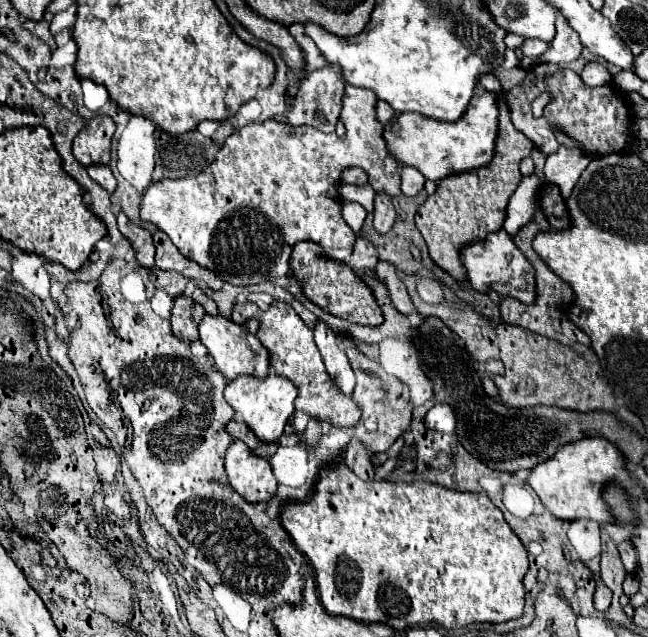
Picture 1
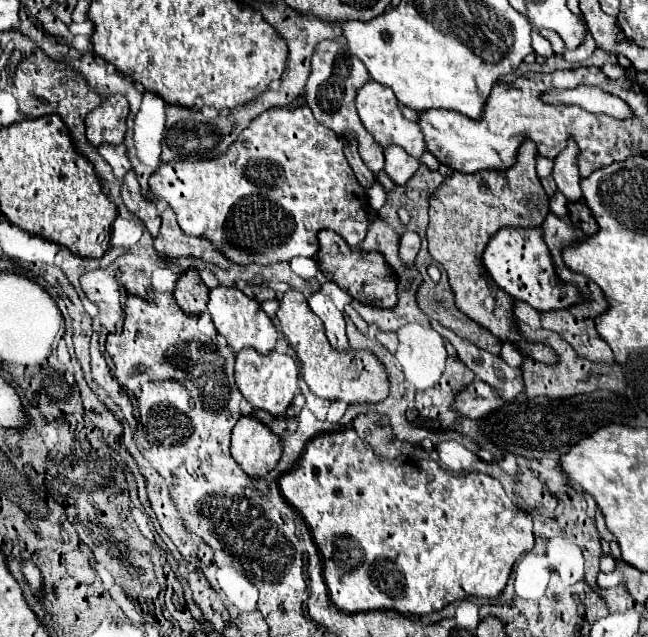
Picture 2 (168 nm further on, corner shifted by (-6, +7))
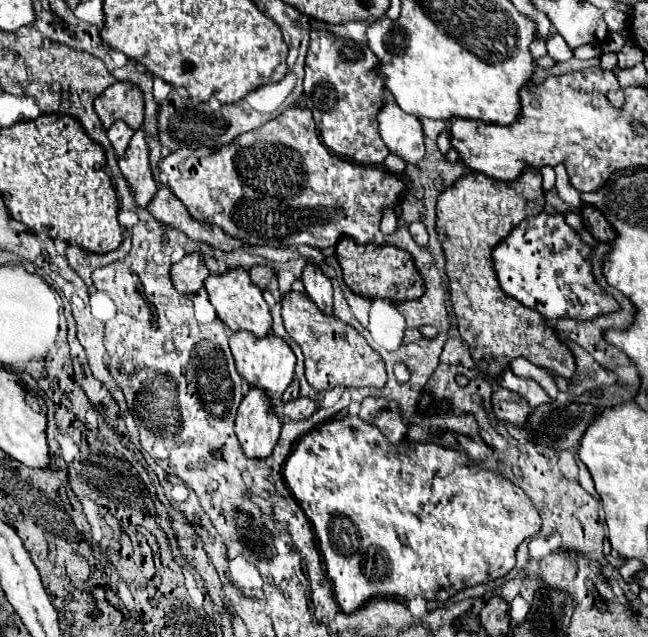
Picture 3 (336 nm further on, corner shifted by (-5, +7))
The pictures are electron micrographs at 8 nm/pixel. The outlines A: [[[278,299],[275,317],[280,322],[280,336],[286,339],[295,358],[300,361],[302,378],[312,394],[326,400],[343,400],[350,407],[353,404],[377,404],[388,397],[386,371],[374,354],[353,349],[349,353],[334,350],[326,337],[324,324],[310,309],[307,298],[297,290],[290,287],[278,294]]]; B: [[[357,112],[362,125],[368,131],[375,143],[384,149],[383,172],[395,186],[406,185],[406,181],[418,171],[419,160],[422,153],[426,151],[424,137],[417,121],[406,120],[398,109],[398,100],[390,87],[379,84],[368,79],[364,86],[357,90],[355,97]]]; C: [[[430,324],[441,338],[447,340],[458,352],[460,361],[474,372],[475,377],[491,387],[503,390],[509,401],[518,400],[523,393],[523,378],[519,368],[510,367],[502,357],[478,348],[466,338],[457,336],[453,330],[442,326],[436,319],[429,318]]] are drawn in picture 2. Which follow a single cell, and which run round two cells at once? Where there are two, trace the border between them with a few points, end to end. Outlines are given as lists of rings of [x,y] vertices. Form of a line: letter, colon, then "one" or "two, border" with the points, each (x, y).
A: one
B: two, border (384, 149), (388, 145), (394, 144), (416, 158)
C: one

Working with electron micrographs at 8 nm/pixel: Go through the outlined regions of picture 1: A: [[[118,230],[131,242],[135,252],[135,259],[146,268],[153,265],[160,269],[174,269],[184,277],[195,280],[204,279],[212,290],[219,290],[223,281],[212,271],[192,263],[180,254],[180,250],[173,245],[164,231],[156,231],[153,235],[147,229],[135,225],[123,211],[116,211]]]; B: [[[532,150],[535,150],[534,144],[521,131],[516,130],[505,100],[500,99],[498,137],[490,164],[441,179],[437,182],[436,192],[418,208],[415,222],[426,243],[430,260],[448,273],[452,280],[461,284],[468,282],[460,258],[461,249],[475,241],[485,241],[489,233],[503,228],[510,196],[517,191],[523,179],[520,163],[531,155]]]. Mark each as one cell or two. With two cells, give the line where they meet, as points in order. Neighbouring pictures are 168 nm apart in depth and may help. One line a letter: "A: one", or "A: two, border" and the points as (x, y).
A: two, border (153, 235), (152, 244), (154, 246), (155, 264)
B: one

